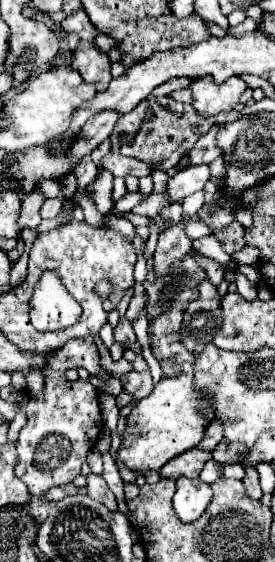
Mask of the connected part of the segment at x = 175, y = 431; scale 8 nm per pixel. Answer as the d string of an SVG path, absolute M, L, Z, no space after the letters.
M184 363L182 373L178 377L162 379L148 397L134 403L132 413L128 415L128 425L122 433L122 443L116 457L118 463L128 467L130 471L146 475L148 471L162 469L164 463L168 463L182 451L196 447L202 441L208 421L196 409L202 407L202 403L206 403L208 411L208 399L194 391L192 381L192 365Z

